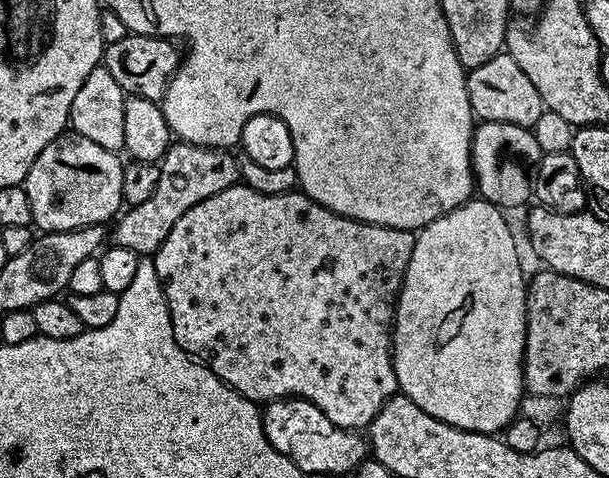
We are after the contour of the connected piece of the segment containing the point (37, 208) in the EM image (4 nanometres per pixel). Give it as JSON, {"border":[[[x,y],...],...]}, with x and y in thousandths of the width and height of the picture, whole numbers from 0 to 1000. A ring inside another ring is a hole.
{"border":[[[113,276],[90,291],[51,343],[39,393],[51,418],[54,473],[67,485],[128,481],[138,473],[163,473],[194,454],[202,431],[200,333],[187,316],[163,310],[143,285]]]}

